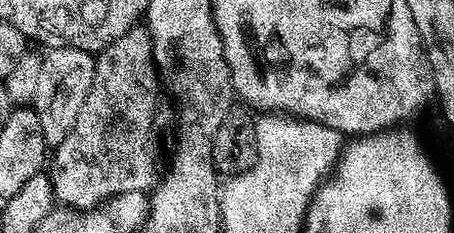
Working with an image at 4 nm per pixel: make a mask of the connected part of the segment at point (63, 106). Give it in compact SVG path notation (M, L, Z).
M53 47L43 56L34 106L38 121L42 121L42 137L49 148L55 149L64 140L66 133L74 129L74 121L78 121L82 101L86 101L86 93L90 93L95 68L96 61L91 51Z

